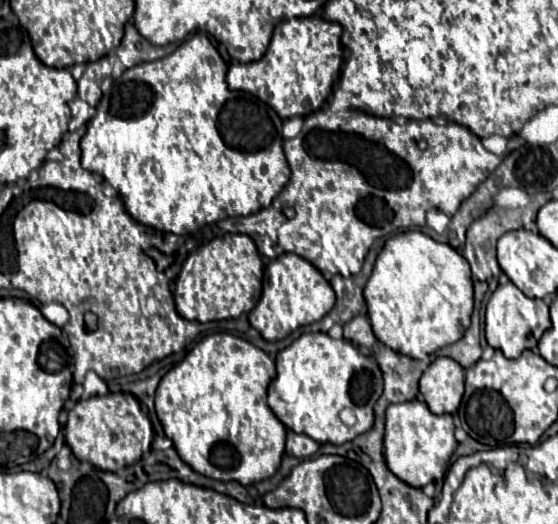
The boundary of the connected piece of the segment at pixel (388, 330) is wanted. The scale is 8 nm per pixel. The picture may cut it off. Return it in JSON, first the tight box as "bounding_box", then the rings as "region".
{"bounding_box":[364,230,472,360],"region":[[[418,230],[402,232],[386,240],[364,288],[364,298],[368,304],[368,318],[376,338],[400,354],[422,360],[428,354],[436,352],[438,348],[460,340],[460,336],[470,326],[472,314],[470,264],[450,244],[436,242]]]}

